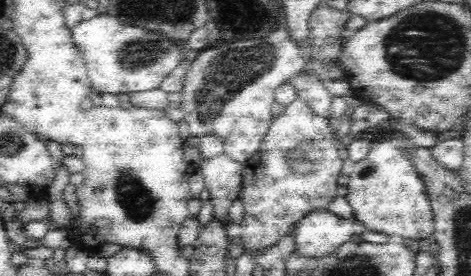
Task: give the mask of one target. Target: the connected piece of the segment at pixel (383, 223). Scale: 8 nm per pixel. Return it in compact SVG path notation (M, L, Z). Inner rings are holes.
M392 138L372 142L368 156L354 163L346 198L353 208L355 220L374 232L411 240L428 239L434 232L435 220L427 184L410 157Z

